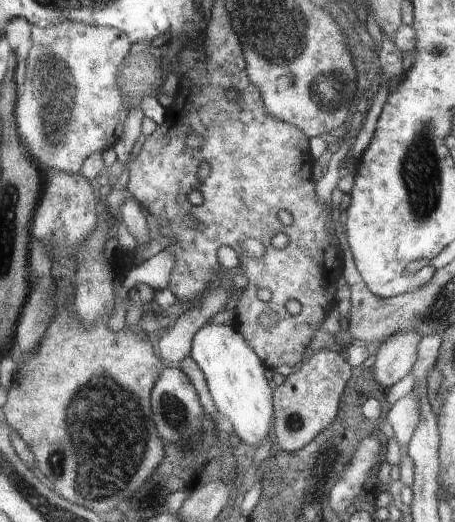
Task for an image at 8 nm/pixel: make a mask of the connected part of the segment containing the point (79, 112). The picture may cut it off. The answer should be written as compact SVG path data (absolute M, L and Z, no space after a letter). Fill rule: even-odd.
M65 20L46 28L34 26L32 41L34 45L27 59L24 92L18 95L16 103L22 138L41 170L81 172L92 153L115 147L123 137L129 108L119 85L119 70L135 43L123 30L77 20Z

